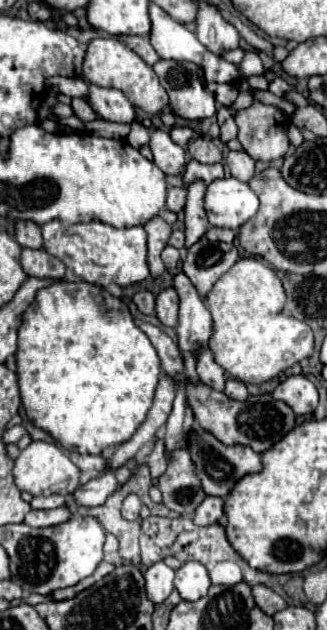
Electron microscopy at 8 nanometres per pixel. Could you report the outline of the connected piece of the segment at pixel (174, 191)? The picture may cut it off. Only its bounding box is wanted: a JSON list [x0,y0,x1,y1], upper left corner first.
[167,188,187,212]

